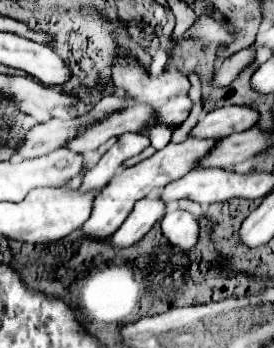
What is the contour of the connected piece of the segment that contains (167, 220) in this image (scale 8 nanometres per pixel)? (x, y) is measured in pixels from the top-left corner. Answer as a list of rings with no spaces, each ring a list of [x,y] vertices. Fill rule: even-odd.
[[[171,208],[163,220],[161,220],[161,230],[165,238],[179,246],[181,250],[191,250],[199,242],[199,224],[195,216],[189,212],[183,212],[179,208]]]

